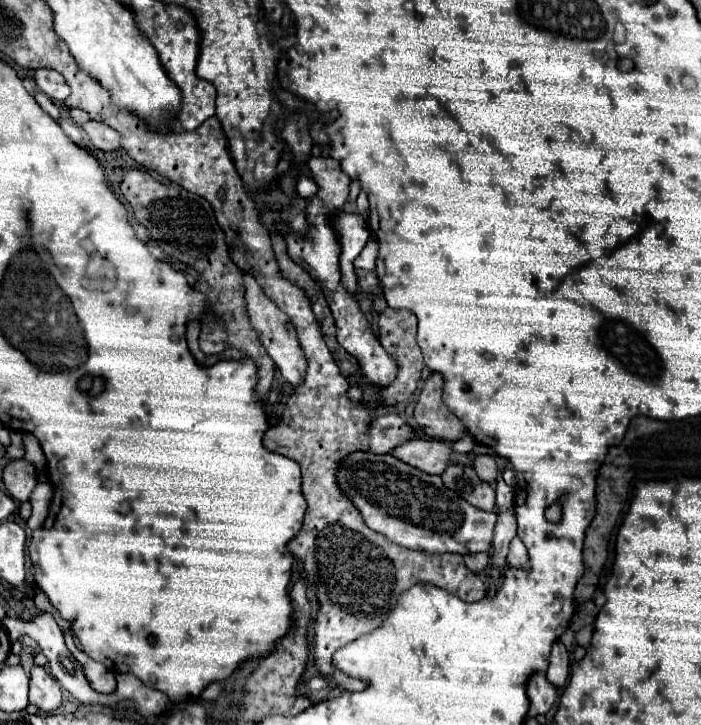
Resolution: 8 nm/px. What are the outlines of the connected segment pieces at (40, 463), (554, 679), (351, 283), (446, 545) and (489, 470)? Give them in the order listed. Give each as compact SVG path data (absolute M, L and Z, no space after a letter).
M24 433L24 447L26 447L26 455L24 459L26 461L32 461L34 467L38 469L38 479L40 481L46 481L46 475L44 475L44 465L46 465L46 459L44 459L44 453L42 453L42 447L38 443L38 439L30 433Z
M556 641L552 645L552 655L550 655L550 665L548 665L546 677L556 687L564 687L564 683L568 679L568 653L566 653L566 647L562 645L562 641Z
M338 213L334 217L334 227L340 239L340 265L342 265L342 281L346 289L352 293L358 291L356 275L354 275L354 259L360 255L364 245L370 239L370 227L368 221L362 215L350 215L350 213Z
M358 451L350 455L340 465L338 483L360 509L366 525L402 547L424 551L424 553L460 553L460 555L480 553L492 547L492 533L494 533L494 523L498 519L498 513L482 511L472 507L468 501L460 501L460 497L454 491L444 487L440 475L430 475L420 469L416 471L416 467L402 463L390 453L374 455L374 453Z
M476 455L474 459L474 469L480 479L486 483L496 483L496 461L490 455Z

